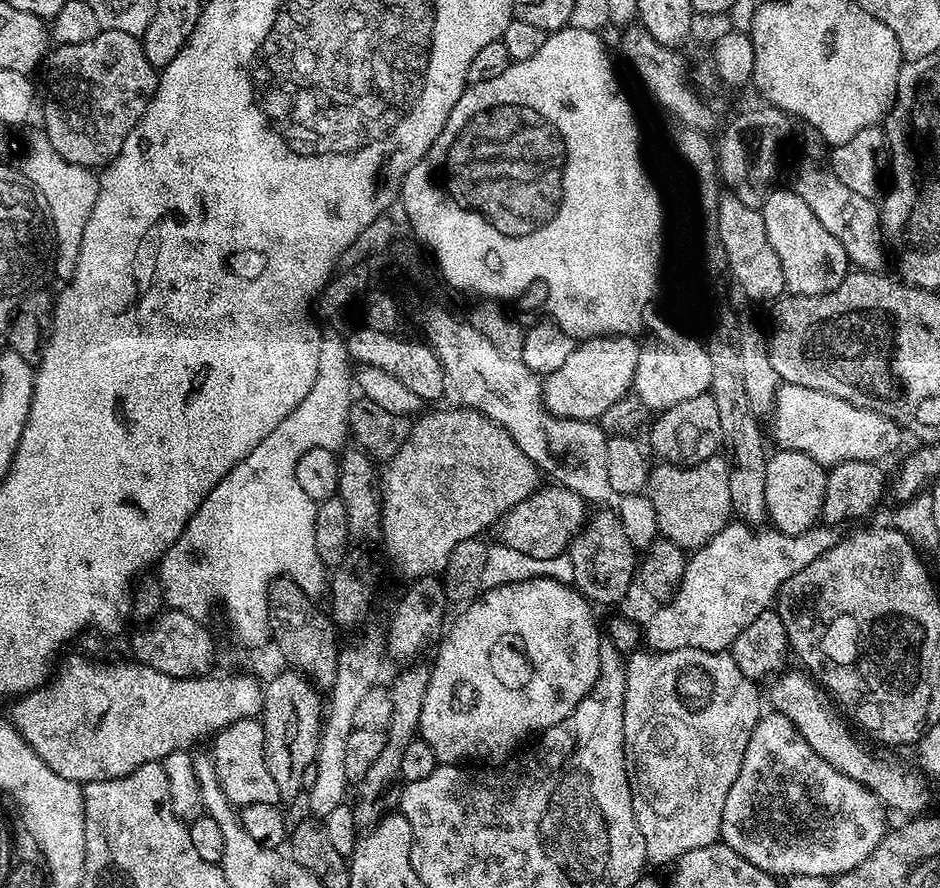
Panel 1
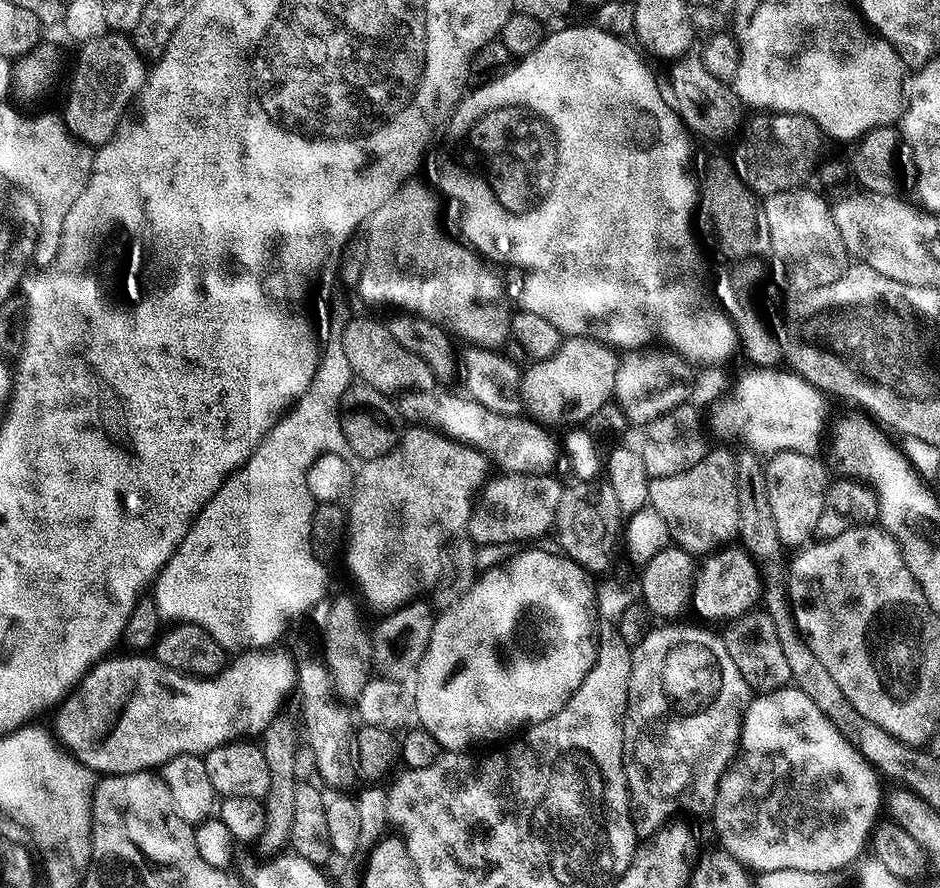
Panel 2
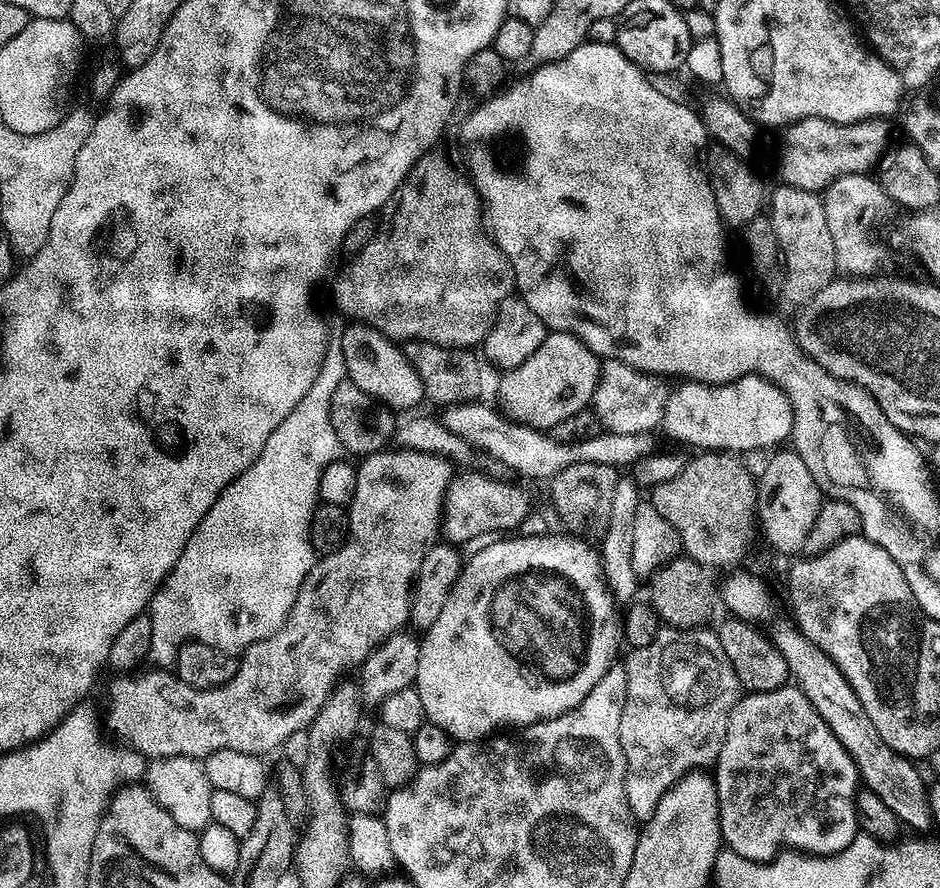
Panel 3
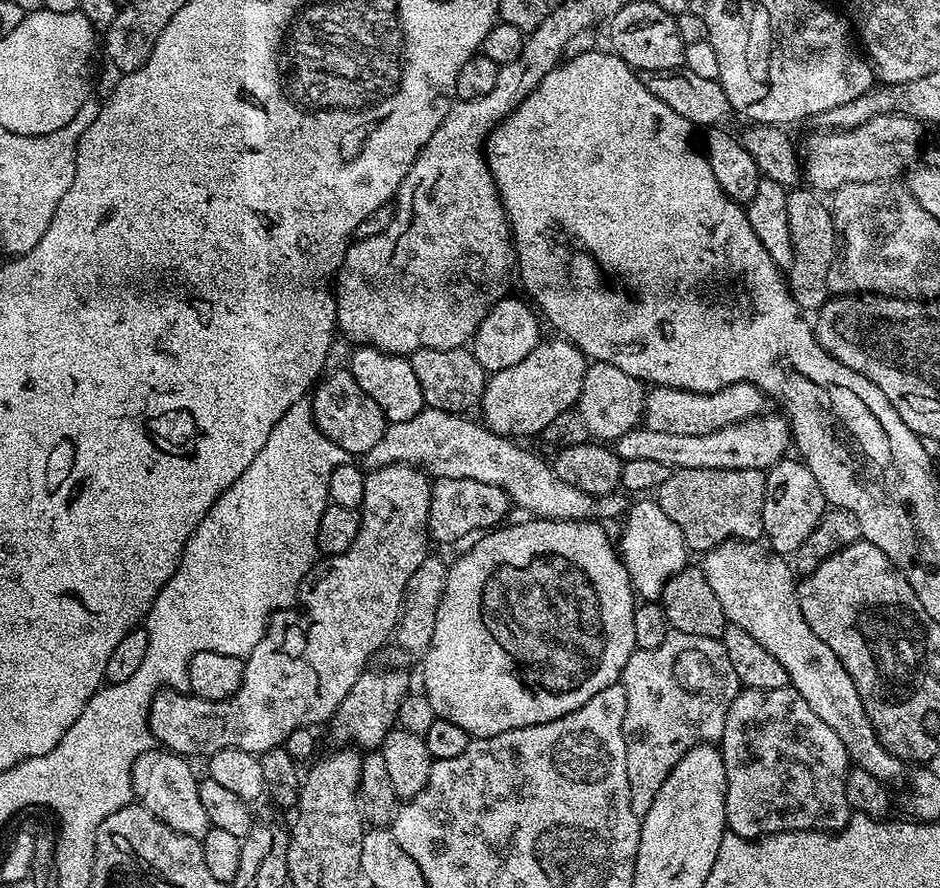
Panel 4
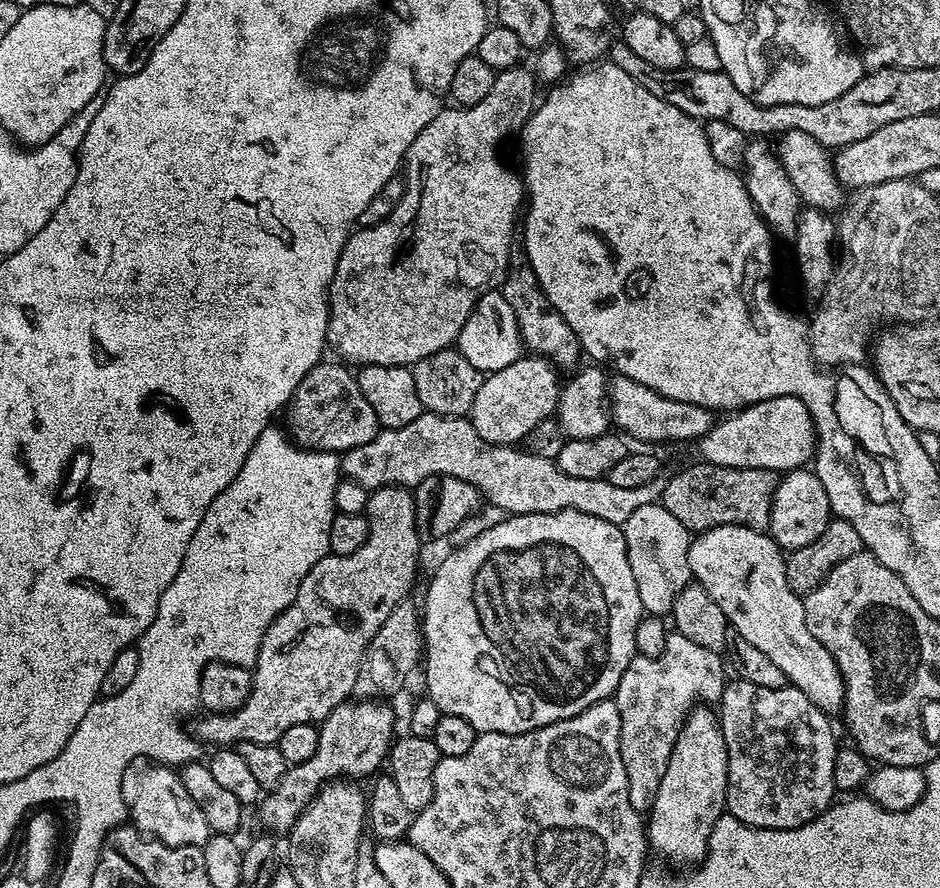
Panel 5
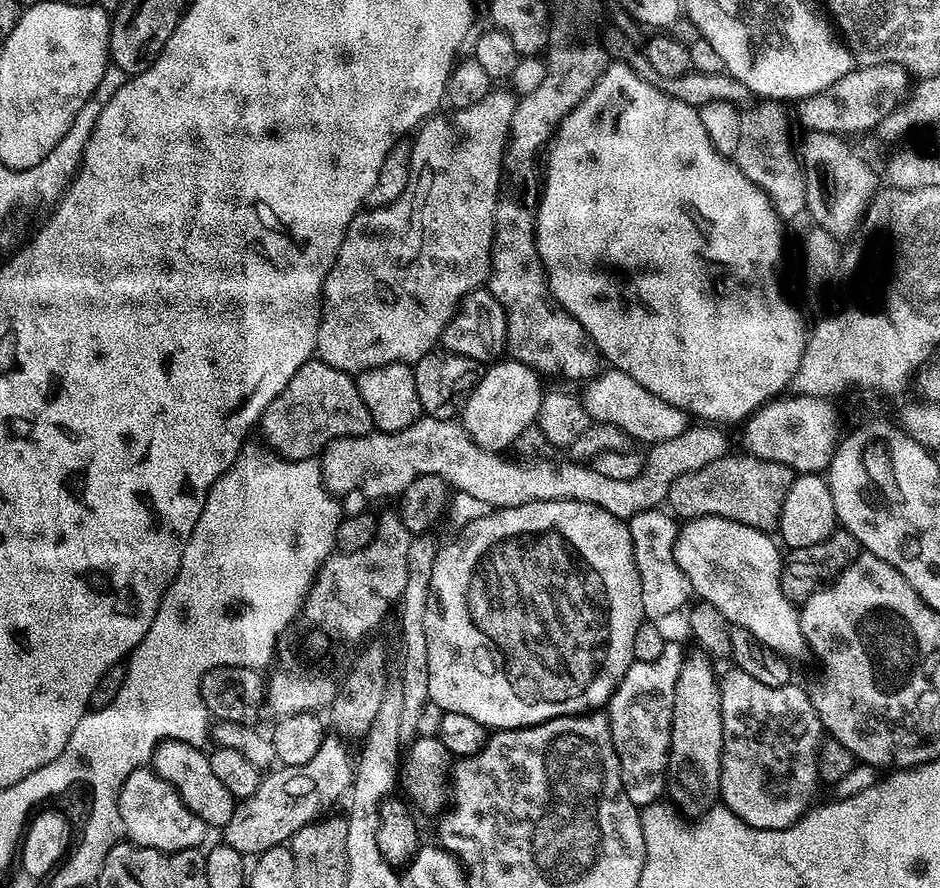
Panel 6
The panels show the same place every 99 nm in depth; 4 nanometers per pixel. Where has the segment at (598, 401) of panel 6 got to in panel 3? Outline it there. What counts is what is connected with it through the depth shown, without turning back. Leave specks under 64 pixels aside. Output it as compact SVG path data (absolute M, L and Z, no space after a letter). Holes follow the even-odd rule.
M743 376L729 384L684 382L681 385L669 393L662 432L696 448L692 450L745 454L759 448L775 449L792 436L792 403L783 389L763 376Z

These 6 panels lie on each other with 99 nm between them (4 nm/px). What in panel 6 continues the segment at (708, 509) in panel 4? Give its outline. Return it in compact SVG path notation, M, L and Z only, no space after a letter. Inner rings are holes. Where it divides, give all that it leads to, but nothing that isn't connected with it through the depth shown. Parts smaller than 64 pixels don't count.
M729 454L710 462L710 466L702 466L702 470L682 474L668 491L666 504L671 515L681 521L717 516L771 533L779 525L782 502L786 502L794 473L785 464L743 455Z

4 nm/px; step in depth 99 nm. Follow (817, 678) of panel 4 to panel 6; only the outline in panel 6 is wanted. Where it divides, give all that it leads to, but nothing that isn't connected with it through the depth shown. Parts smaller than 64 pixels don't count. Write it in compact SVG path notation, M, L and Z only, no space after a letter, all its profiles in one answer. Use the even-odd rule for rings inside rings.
M699 516L697 520L685 520L679 525L674 542L674 562L678 562L678 566L682 566L682 574L690 578L693 593L703 603L714 606L714 610L722 610L729 625L742 626L750 630L750 634L754 634L754 638L758 638L758 642L762 642L770 650L780 653L781 656L795 658L805 655L806 652L800 613L797 605L788 600L780 589L782 552L777 541L772 541L772 538L769 533L742 526L733 520L717 516Z

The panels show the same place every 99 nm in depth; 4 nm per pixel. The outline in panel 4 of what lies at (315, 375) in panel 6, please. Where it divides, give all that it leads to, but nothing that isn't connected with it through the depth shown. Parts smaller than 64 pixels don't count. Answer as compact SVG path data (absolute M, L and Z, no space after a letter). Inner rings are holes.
M329 371L315 385L314 395L311 397L312 416L316 419L318 430L326 439L342 446L342 450L346 450L349 457L363 457L364 453L381 440L382 434L388 429L388 419L382 414L382 410L378 410L378 402L367 396L362 386L358 386L358 382L354 382L351 372L332 371L334 372Z

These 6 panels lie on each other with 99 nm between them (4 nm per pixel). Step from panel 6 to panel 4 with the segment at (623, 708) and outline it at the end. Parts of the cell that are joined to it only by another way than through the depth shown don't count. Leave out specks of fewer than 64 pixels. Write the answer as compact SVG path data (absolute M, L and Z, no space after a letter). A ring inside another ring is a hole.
M669 630L657 649L637 648L626 662L622 683L626 690L626 714L622 718L622 734L626 742L626 778L630 786L630 810L641 818L650 810L654 794L662 790L662 782L678 766L684 755L701 742L719 741L726 726L728 707L742 685L734 666L730 666L730 654L723 643L714 638L698 638L698 634Z

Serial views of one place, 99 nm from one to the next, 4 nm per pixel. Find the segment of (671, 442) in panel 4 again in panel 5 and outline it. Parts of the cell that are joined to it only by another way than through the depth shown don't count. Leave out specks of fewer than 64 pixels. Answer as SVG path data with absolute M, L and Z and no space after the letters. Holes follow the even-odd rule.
M779 396L769 400L760 400L746 408L733 411L729 420L713 423L712 429L701 436L698 447L705 461L717 464L720 468L765 468L777 474L792 472L803 468L813 459L816 450L816 428L806 406L793 396Z

